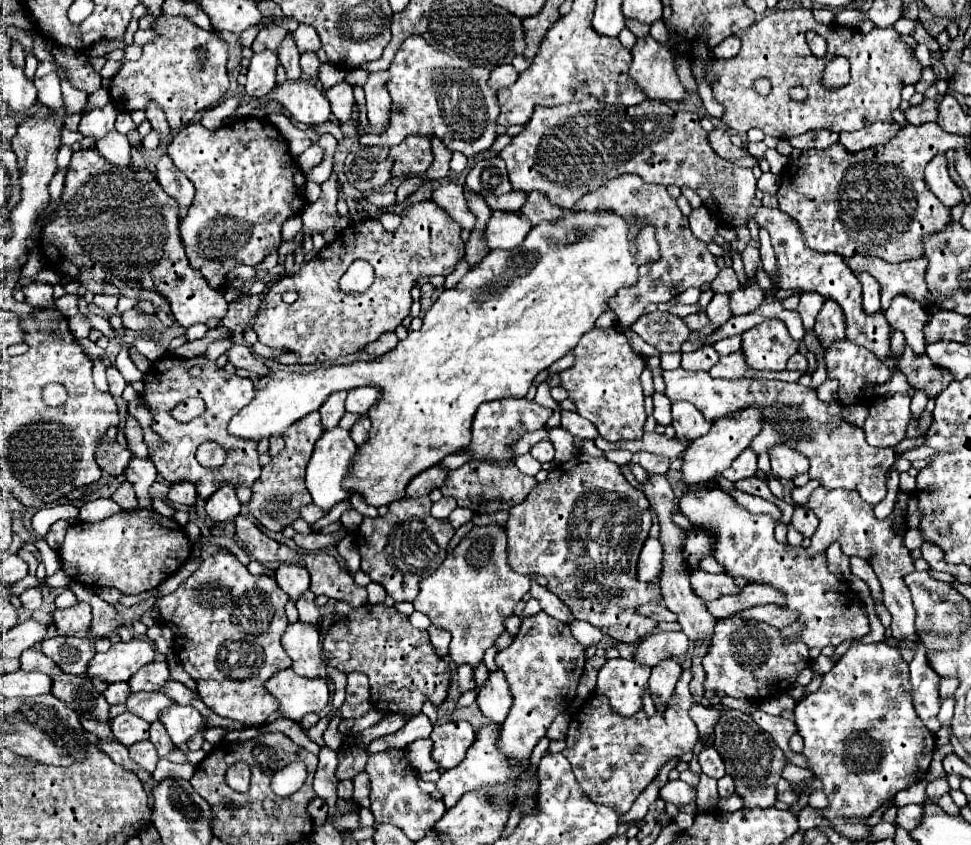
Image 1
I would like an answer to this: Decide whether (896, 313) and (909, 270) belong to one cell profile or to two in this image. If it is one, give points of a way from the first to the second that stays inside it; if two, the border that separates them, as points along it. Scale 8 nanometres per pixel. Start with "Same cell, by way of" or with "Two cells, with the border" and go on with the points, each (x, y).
Two cells, with the border (883, 312), (891, 305), (892, 299), (901, 294), (907, 295), (910, 299), (932, 308)

